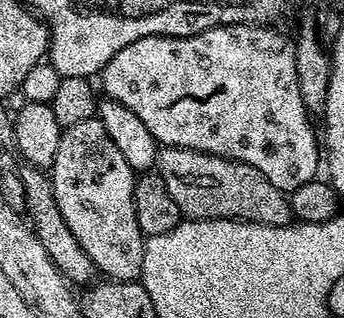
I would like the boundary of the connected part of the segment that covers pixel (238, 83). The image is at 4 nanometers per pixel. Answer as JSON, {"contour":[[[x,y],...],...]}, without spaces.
{"contour":[[[230,23],[227,27],[200,31],[198,35],[152,35],[131,41],[100,71],[100,90],[105,90],[104,94],[119,105],[127,105],[151,129],[161,147],[182,147],[255,165],[275,189],[292,193],[299,185],[318,178],[319,135],[313,132],[314,120],[299,93],[292,42],[286,39],[285,43],[284,37],[273,30],[277,29],[269,25]]]}

